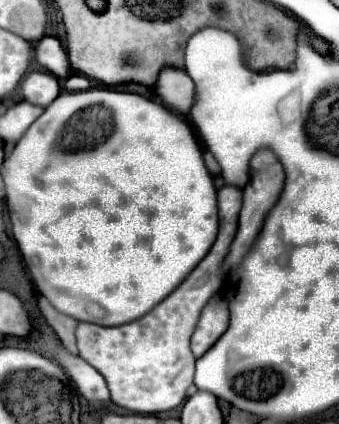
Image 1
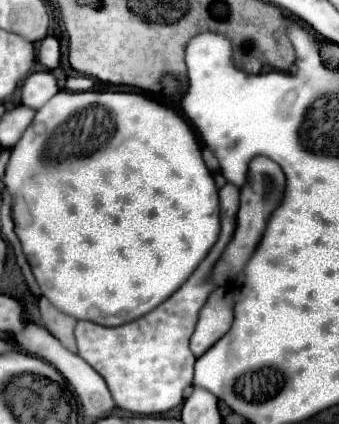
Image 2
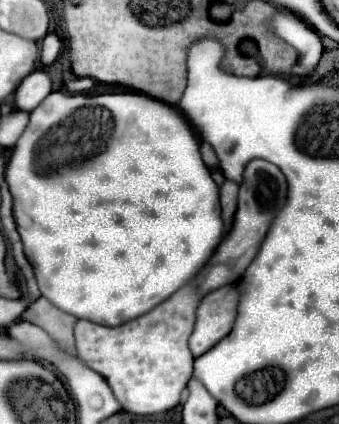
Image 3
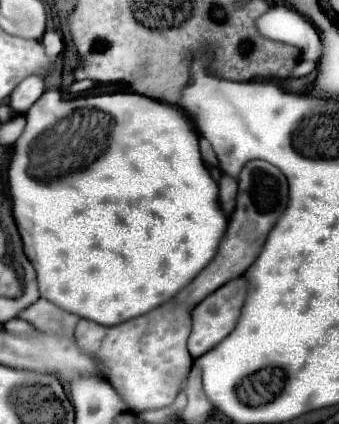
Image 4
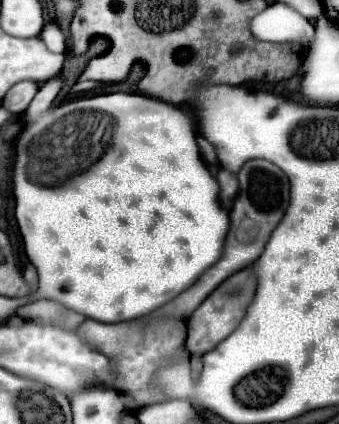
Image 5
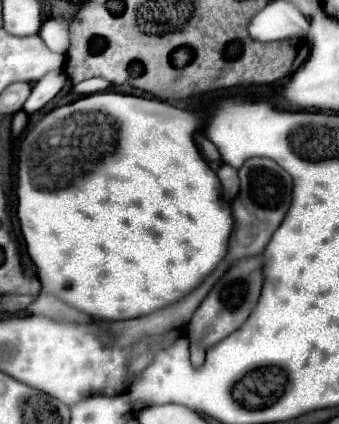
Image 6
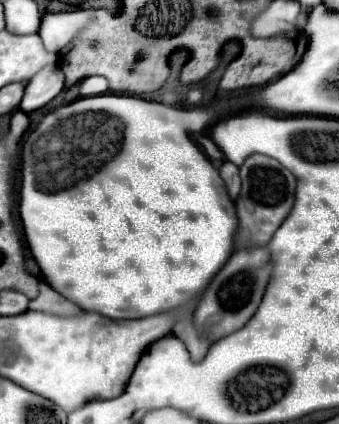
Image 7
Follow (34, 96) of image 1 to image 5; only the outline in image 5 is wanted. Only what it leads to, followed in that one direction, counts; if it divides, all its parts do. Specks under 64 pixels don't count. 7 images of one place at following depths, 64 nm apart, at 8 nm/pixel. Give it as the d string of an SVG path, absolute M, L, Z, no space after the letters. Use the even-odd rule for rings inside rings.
M24 80L24 82L20 82L20 84L16 84L16 86L12 86L12 88L8 90L8 96L4 96L2 106L4 106L6 110L8 110L8 108L12 108L10 112L12 112L12 114L16 114L16 116L20 116L20 114L24 114L24 112L26 112L28 104L30 104L30 102L32 102L32 98L36 96L38 88L40 88L40 84L38 84L38 82ZM14 108L16 108L16 110L14 110ZM18 108L24 108L24 110L18 110Z

